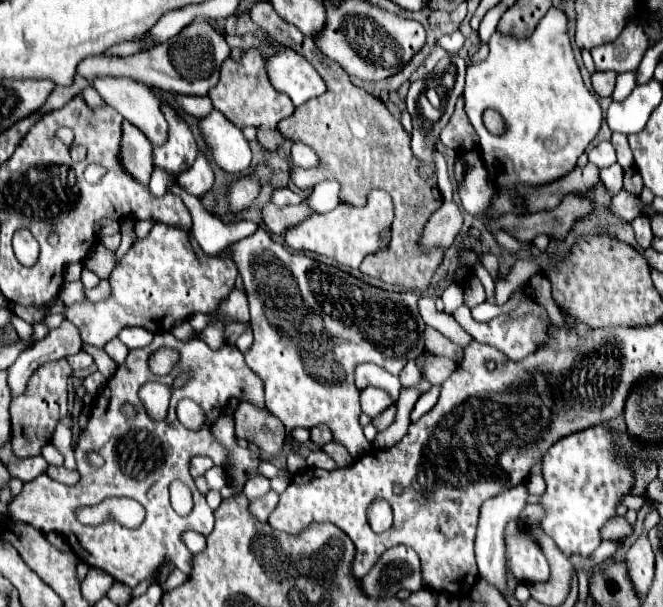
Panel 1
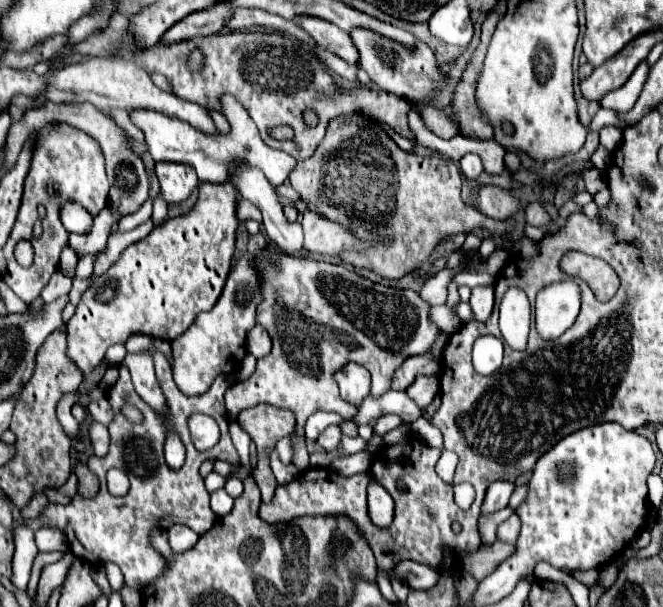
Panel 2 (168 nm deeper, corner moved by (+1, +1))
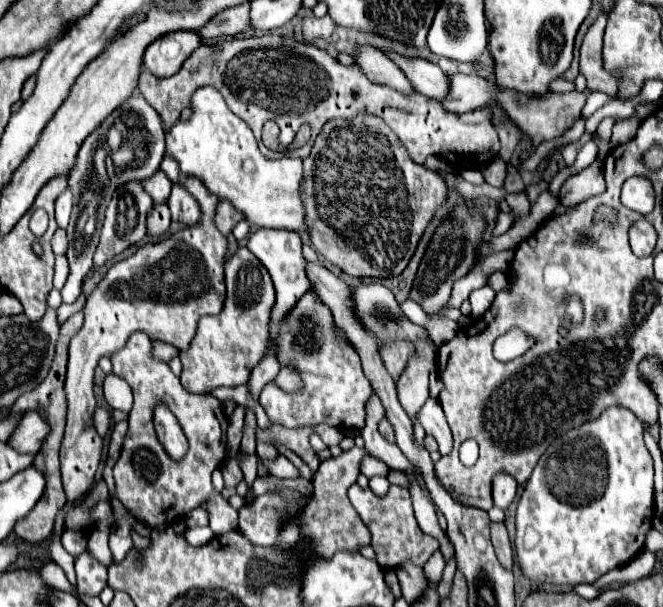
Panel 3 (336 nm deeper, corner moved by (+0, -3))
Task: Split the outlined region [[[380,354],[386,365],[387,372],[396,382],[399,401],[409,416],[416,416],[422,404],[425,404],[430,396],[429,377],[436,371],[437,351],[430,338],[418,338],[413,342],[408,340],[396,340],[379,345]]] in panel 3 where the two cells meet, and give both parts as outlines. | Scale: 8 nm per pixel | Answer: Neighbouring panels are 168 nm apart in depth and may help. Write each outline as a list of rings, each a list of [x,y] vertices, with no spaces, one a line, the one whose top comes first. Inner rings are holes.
[[[430,338],[412,342],[414,351],[396,382],[399,401],[409,416],[416,416],[430,396],[429,377],[436,371],[437,351]]]
[[[408,340],[390,341],[379,345],[379,348],[387,372],[397,382],[412,357],[412,351],[414,351],[412,342]]]

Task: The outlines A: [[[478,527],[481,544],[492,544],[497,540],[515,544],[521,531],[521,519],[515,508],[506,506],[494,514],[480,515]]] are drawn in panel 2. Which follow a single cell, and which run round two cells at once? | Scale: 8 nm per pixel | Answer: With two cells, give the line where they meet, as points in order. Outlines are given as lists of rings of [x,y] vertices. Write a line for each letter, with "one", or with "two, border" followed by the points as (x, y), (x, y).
A: two, border (514, 512), (497, 528), (497, 539)

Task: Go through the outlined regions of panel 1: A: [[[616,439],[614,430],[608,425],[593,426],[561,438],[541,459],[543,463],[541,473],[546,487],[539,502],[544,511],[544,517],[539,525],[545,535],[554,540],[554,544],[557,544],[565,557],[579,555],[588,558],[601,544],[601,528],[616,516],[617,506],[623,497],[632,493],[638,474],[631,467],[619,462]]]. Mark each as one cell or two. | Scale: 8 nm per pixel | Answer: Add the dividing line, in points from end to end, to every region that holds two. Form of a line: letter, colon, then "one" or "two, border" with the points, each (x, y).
A: one

